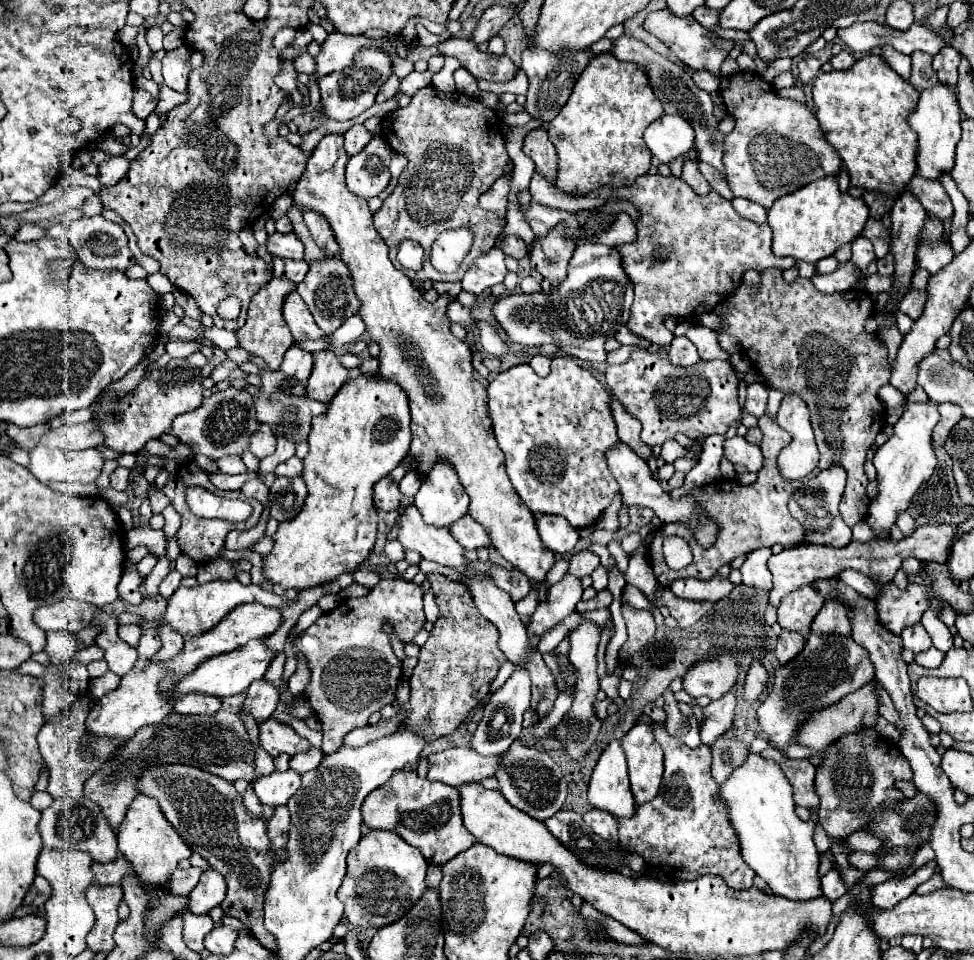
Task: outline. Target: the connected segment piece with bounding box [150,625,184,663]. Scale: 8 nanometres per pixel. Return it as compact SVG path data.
M164 625L160 629L160 639L162 639L162 647L154 653L154 657L150 659L152 663L166 663L172 661L172 657L176 657L176 653L180 653L180 649L184 647L184 639L182 635L178 635L176 631L172 631L170 625Z

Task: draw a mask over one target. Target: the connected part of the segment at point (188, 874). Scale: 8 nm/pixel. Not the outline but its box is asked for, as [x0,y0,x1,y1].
[164,867,202,897]

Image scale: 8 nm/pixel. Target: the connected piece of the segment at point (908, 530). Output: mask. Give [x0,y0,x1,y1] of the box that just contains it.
[896,511,916,537]

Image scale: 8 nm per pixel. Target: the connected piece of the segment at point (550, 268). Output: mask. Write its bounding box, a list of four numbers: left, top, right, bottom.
[528,225,576,283]

